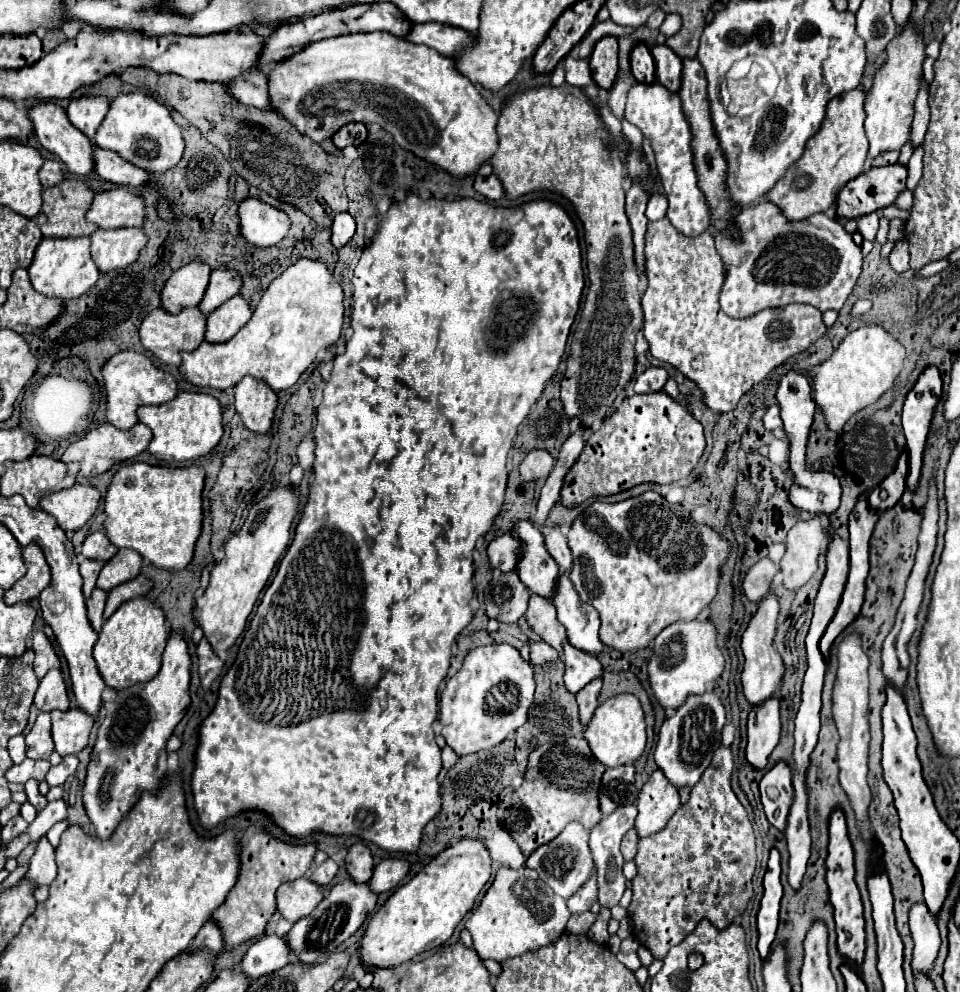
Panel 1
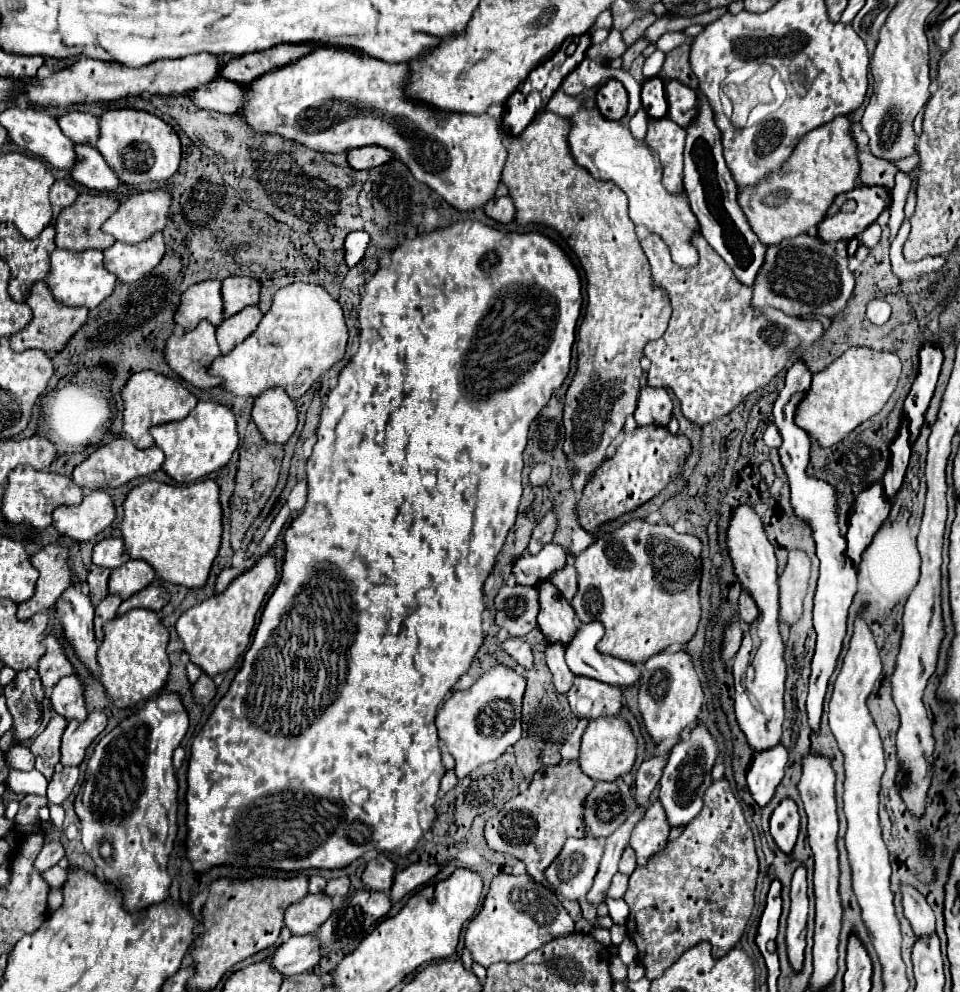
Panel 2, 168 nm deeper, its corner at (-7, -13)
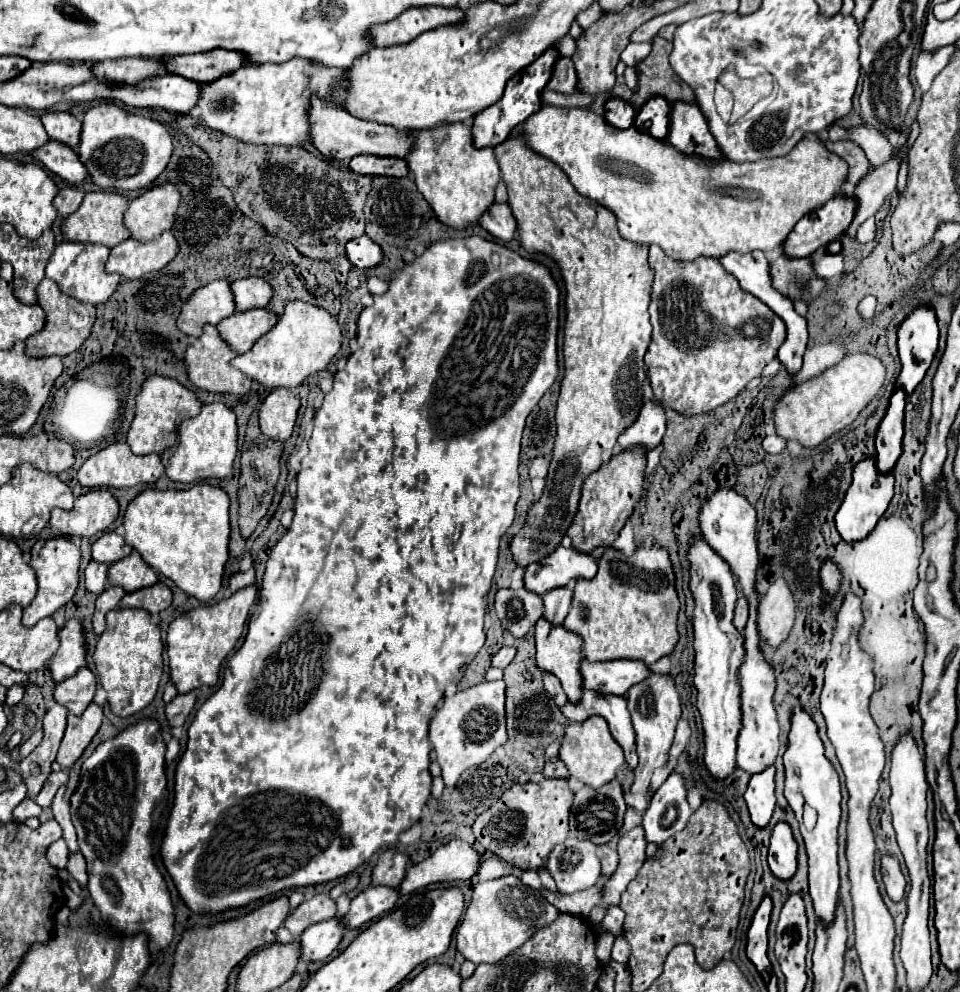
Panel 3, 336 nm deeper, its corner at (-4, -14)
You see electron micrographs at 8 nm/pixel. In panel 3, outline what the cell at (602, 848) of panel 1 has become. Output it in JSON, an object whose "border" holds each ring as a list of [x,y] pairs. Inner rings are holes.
{"border":[[[682,718],[682,720],[678,722],[676,738],[674,738],[674,744],[672,744],[672,748],[670,748],[670,756],[668,756],[668,762],[666,762],[666,764],[678,762],[678,756],[680,756],[682,750],[688,746],[688,742],[690,742],[690,726],[688,726],[688,722]]]}

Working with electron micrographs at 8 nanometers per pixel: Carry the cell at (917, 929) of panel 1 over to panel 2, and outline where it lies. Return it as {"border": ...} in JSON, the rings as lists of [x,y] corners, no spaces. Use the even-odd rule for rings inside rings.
{"border":[[[901,885],[901,895],[905,917],[909,919],[915,935],[923,937],[923,933],[935,931],[935,915],[925,897],[911,885]]]}

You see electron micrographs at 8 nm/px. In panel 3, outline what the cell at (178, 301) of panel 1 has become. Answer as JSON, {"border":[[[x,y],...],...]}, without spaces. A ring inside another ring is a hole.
{"border":[[[216,280],[198,288],[192,298],[186,300],[178,314],[178,328],[188,336],[200,336],[204,324],[216,326],[220,320],[236,312],[234,296],[226,280]]]}

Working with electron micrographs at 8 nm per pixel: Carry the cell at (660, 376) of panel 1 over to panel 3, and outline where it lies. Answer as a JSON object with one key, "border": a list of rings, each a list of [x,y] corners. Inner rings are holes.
{"border":[[[644,400],[644,406],[636,418],[636,422],[620,434],[618,444],[620,450],[628,450],[632,446],[644,446],[646,450],[656,448],[662,442],[666,432],[666,412],[660,404],[652,400]]]}

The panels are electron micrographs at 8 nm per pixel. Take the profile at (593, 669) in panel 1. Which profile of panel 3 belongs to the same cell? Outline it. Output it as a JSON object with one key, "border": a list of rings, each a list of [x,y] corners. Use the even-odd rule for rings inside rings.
{"border":[[[584,688],[580,702],[576,704],[566,702],[560,710],[570,722],[584,722],[590,716],[606,718],[612,736],[624,748],[626,766],[630,770],[636,768],[638,756],[636,756],[636,744],[634,744],[634,728],[632,728],[632,718],[630,718],[624,696],[592,694],[592,690]]]}

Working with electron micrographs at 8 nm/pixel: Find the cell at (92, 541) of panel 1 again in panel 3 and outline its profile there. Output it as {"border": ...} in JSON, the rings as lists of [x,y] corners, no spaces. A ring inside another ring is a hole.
{"border":[[[108,532],[92,544],[92,560],[108,566],[118,562],[120,558],[126,558],[130,552],[132,546],[128,546],[118,532]]]}

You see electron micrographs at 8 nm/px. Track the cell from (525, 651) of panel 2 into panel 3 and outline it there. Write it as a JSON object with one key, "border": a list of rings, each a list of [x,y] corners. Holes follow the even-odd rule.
{"border":[[[502,646],[500,652],[492,658],[492,666],[494,668],[506,668],[516,656],[516,648],[514,646]]]}

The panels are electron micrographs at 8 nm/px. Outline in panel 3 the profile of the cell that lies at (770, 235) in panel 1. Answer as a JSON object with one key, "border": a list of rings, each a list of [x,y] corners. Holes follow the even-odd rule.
{"border":[[[780,254],[780,258],[770,262],[770,276],[772,286],[792,302],[804,300],[808,304],[820,298],[826,288],[824,278],[816,276],[810,258],[788,258]]]}

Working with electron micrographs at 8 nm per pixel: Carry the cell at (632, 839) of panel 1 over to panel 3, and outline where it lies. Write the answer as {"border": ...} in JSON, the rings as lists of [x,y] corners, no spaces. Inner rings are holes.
{"border":[[[600,846],[600,860],[602,860],[602,874],[610,876],[616,872],[616,866],[618,866],[618,852],[614,848],[608,848],[608,846]]]}

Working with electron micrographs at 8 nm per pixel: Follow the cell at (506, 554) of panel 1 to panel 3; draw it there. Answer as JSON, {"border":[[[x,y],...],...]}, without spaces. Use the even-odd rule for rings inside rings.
{"border":[[[558,546],[542,562],[534,562],[524,568],[524,588],[542,596],[552,588],[566,586],[570,580],[594,578],[596,568],[596,560],[590,554]]]}

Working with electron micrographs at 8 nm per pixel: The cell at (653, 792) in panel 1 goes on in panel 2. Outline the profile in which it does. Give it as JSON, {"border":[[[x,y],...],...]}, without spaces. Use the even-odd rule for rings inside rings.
{"border":[[[655,801],[647,807],[643,821],[637,823],[629,841],[637,857],[637,867],[643,867],[649,861],[649,857],[659,853],[667,845],[667,835],[669,835],[669,825],[663,807],[659,805],[659,801]]]}

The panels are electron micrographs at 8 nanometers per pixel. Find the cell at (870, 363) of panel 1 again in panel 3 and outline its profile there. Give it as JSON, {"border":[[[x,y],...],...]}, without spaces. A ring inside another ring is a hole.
{"border":[[[848,354],[820,376],[796,384],[776,404],[776,434],[784,440],[798,440],[806,448],[816,448],[830,436],[850,426],[872,402],[886,378],[886,366],[872,354]]]}

